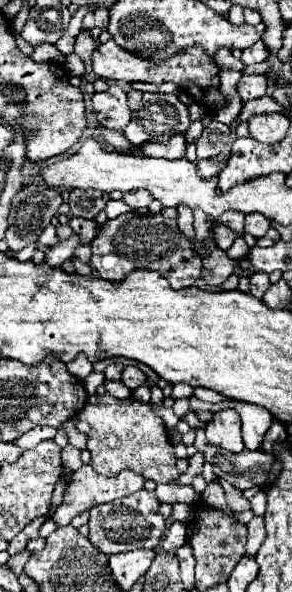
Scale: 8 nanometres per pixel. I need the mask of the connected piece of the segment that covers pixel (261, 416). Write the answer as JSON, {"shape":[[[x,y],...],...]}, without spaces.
{"shape":[[[192,396],[189,398],[189,404],[192,411],[235,410],[241,416],[243,442],[245,442],[245,448],[249,448],[249,450],[257,450],[261,446],[261,440],[273,420],[273,416],[269,416],[269,412],[265,408],[249,408],[245,402],[235,402],[235,400],[223,400],[223,402],[213,404]]]}

